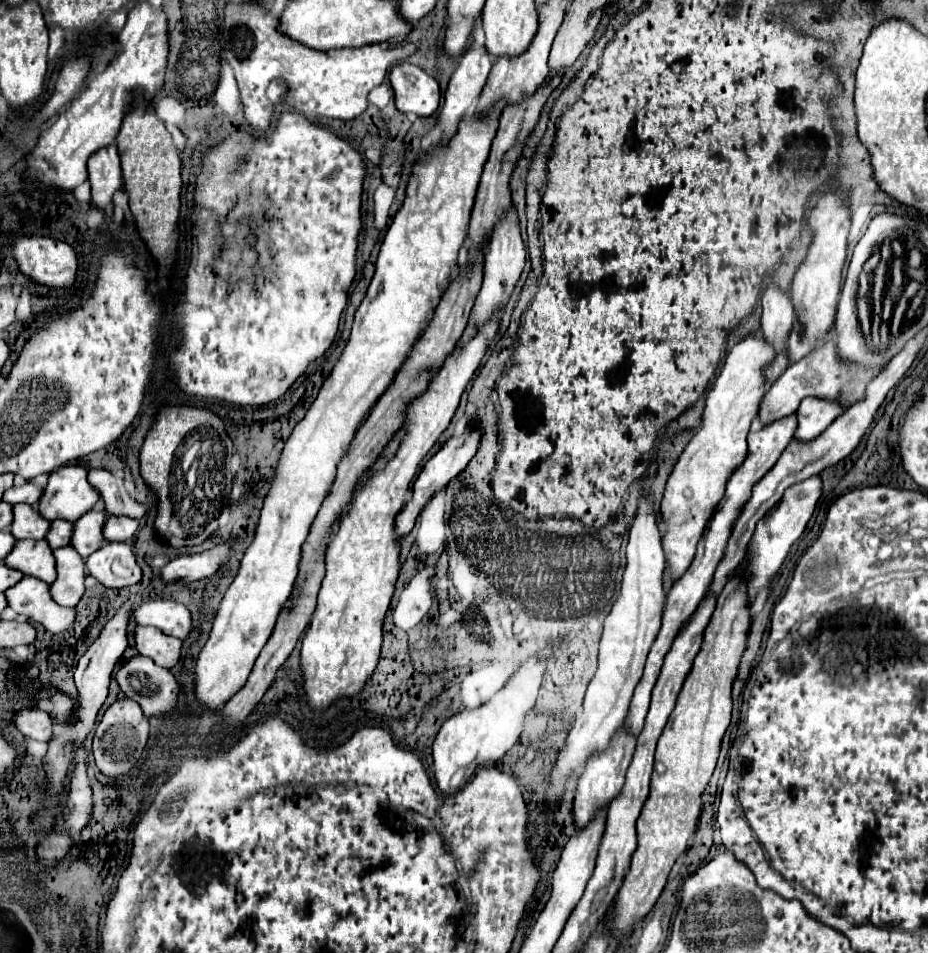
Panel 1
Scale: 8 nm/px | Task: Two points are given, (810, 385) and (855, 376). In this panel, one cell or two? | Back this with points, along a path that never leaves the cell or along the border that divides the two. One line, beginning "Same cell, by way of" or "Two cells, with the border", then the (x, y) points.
Same cell, by way of (814, 386)

